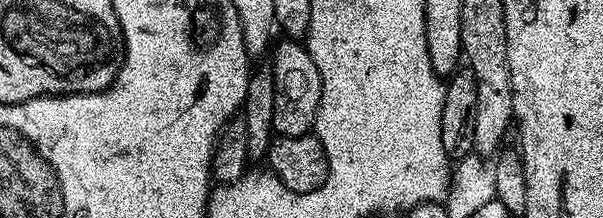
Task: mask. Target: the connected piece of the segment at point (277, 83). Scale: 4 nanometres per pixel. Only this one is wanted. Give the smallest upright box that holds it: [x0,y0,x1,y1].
[271,38,322,136]

